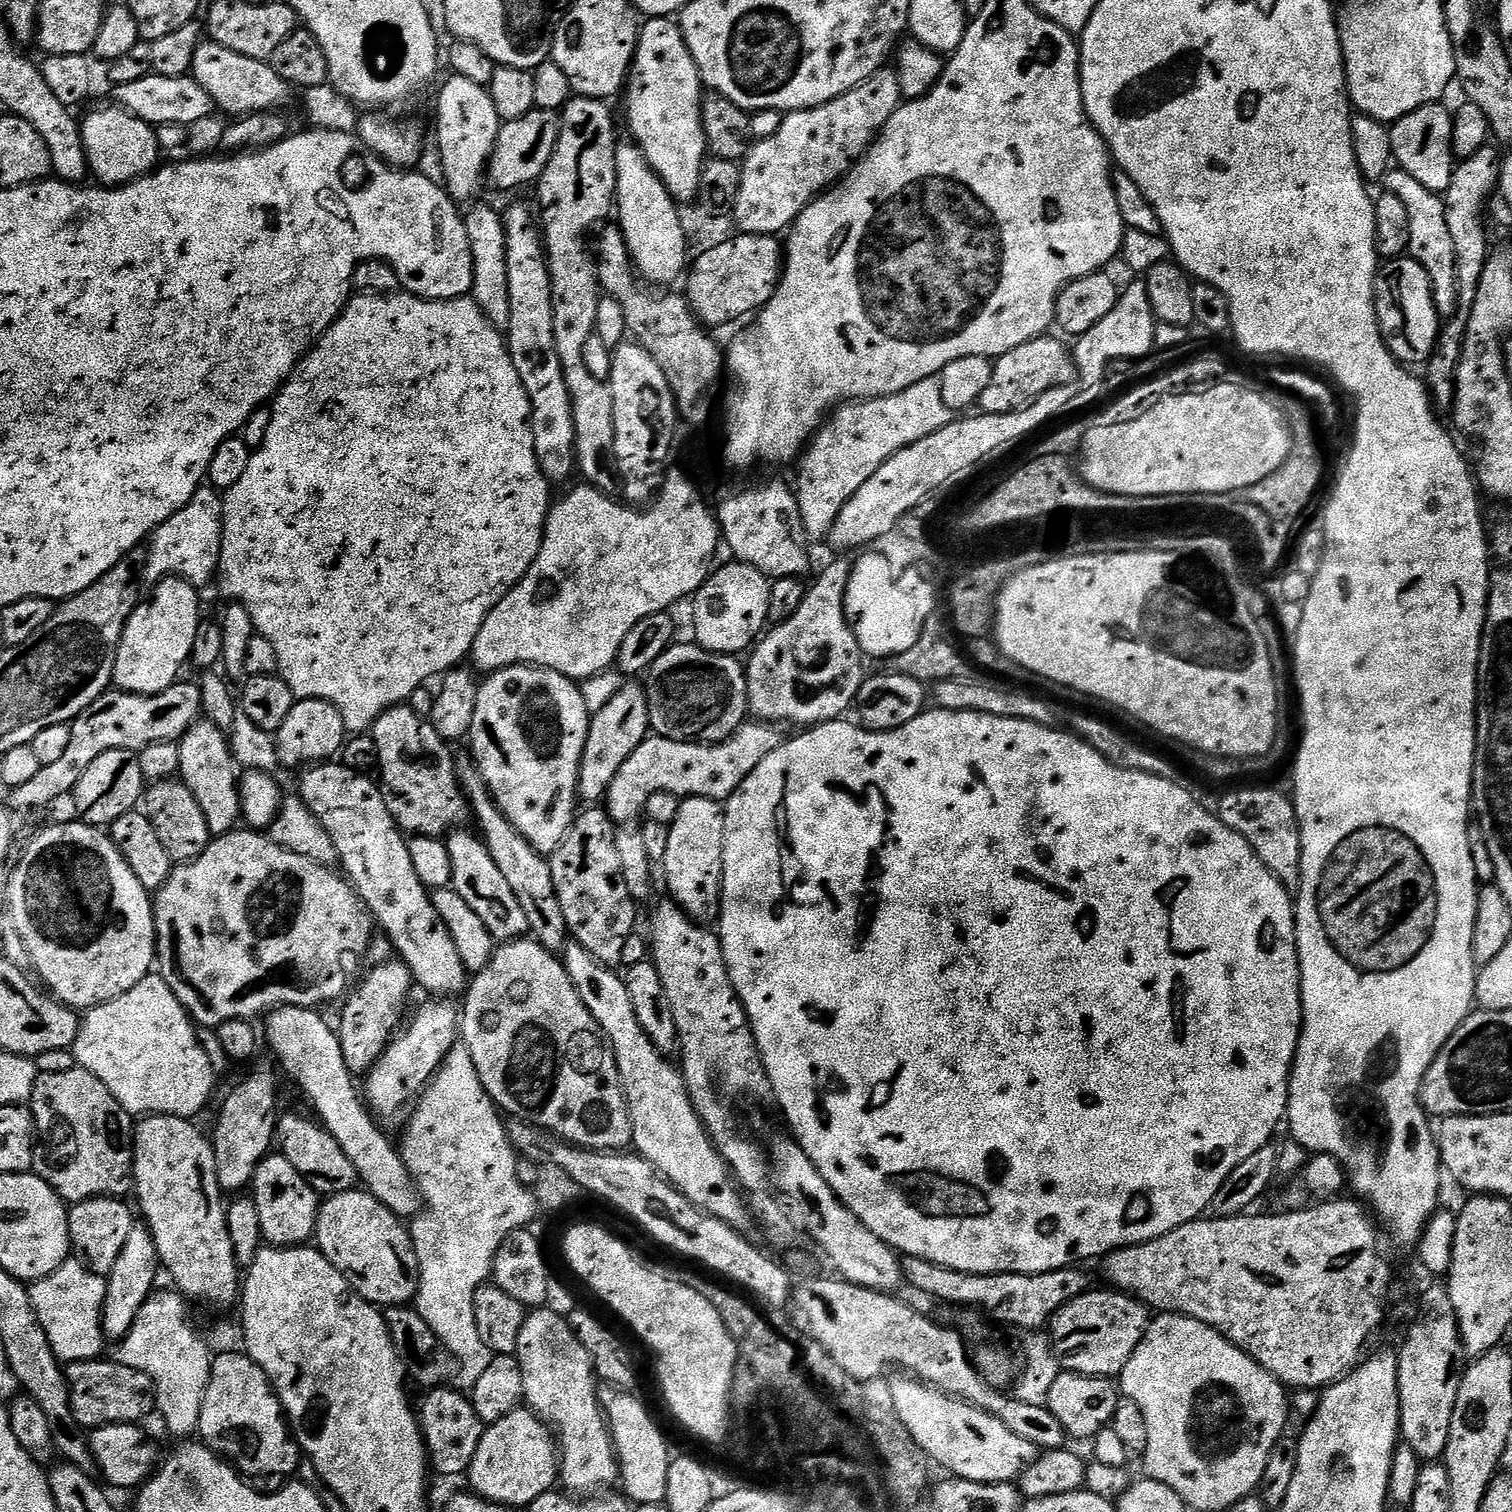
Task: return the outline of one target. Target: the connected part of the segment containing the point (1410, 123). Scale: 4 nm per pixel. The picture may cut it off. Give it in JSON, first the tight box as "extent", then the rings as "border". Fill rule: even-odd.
{"extent":[1391,102,1454,193],"border":[[[1437,102],[1418,106],[1410,114],[1406,114],[1391,125],[1392,158],[1399,171],[1410,174],[1410,178],[1422,182],[1426,190],[1444,193],[1450,186],[1450,178],[1454,171],[1452,155],[1452,112],[1444,109],[1443,103]]]}

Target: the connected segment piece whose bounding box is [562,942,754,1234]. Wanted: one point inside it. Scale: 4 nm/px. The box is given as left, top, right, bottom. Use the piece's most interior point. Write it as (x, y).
(666, 1130)

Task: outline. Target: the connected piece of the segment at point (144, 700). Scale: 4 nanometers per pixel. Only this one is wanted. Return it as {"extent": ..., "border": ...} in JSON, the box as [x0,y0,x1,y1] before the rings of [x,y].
{"extent":[7,682,202,813],"border":[[[175,682],[160,693],[143,696],[119,690],[109,690],[102,695],[82,714],[71,721],[70,742],[66,742],[66,751],[62,758],[50,766],[40,766],[38,774],[30,778],[30,782],[22,782],[22,786],[11,789],[7,793],[7,803],[17,813],[28,812],[31,808],[44,808],[64,795],[75,793],[82,774],[98,758],[98,754],[106,754],[106,750],[126,750],[137,754],[150,744],[170,744],[179,742],[202,712],[202,694],[199,683],[182,684]]]}

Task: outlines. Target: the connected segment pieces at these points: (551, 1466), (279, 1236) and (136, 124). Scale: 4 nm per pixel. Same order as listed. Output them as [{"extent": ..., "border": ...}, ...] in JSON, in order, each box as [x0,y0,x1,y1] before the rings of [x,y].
[{"extent":[466,1406,558,1510],"border":[[[524,1406],[487,1425],[466,1480],[472,1483],[471,1491],[483,1500],[504,1504],[509,1510],[527,1509],[539,1496],[553,1491],[558,1480],[558,1448],[549,1425]]]},{"extent":[250,1154,322,1248],"border":[[[269,1154],[256,1167],[250,1185],[251,1195],[258,1206],[258,1222],[262,1222],[264,1240],[273,1248],[304,1246],[313,1239],[316,1230],[316,1211],[322,1200],[318,1193],[279,1154]]]},{"extent":[80,106,162,186],"border":[[[119,106],[111,107],[94,109],[88,117],[83,117],[80,129],[91,175],[97,176],[101,185],[119,186],[140,180],[153,171],[158,164],[156,159],[162,156],[162,149],[153,125],[130,115]]]}]

